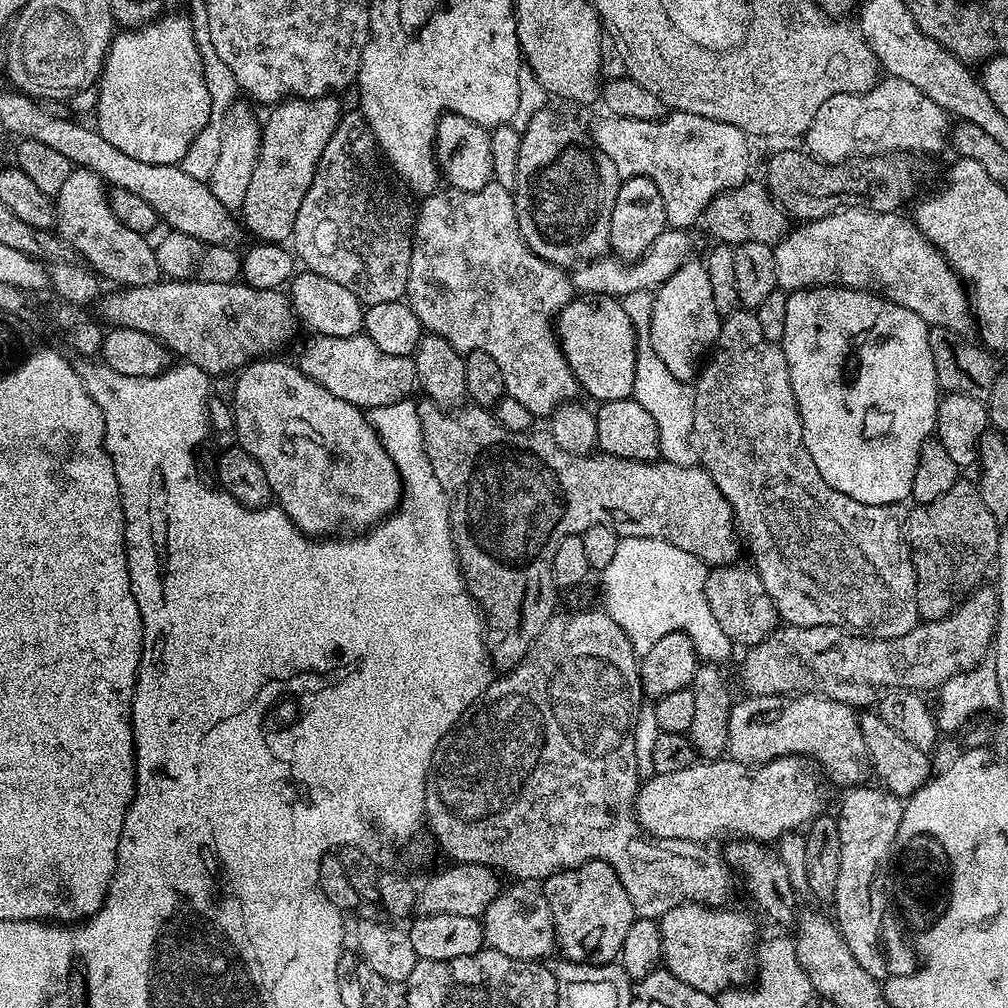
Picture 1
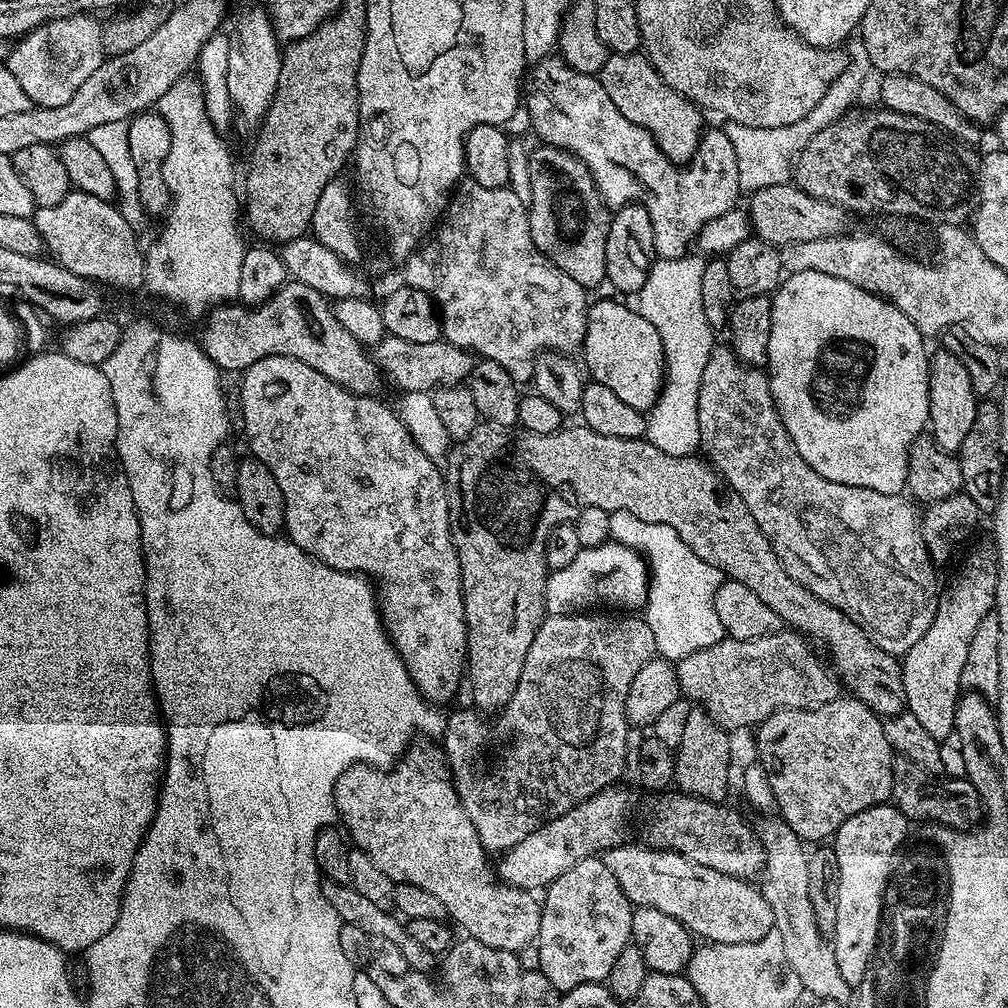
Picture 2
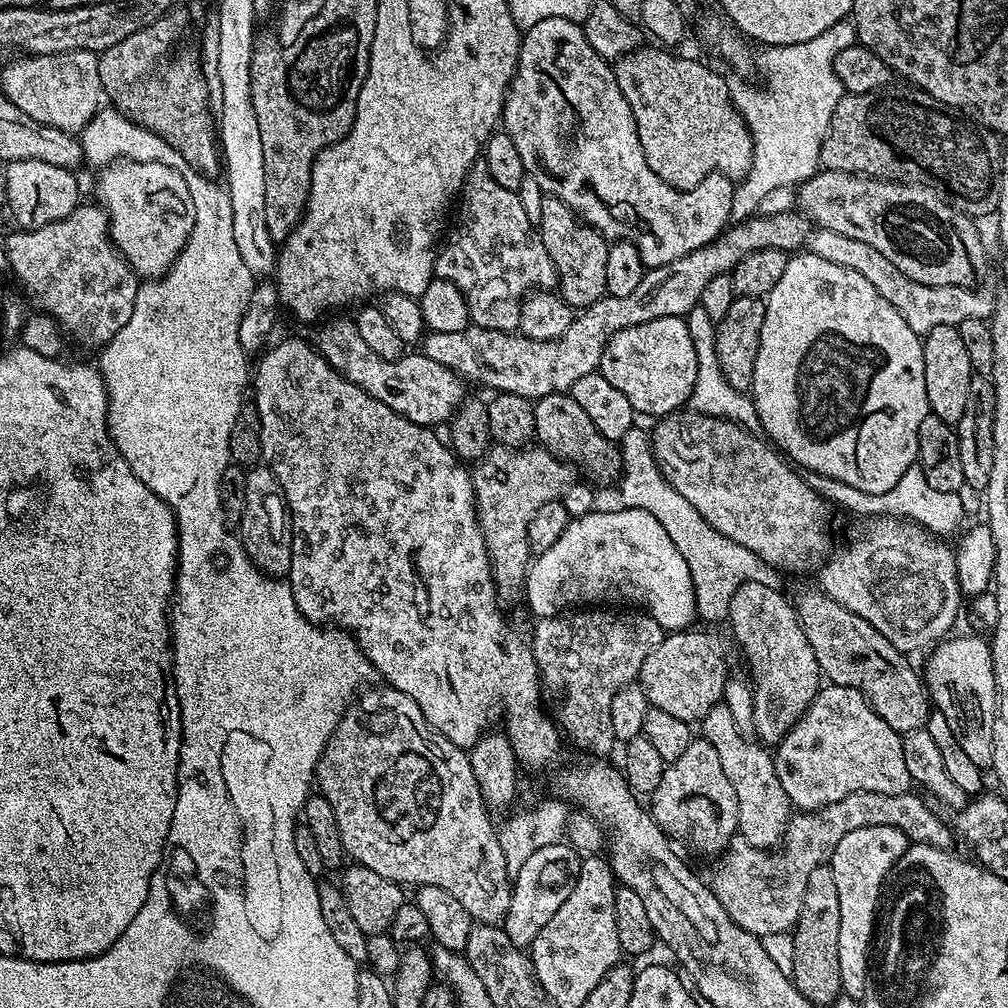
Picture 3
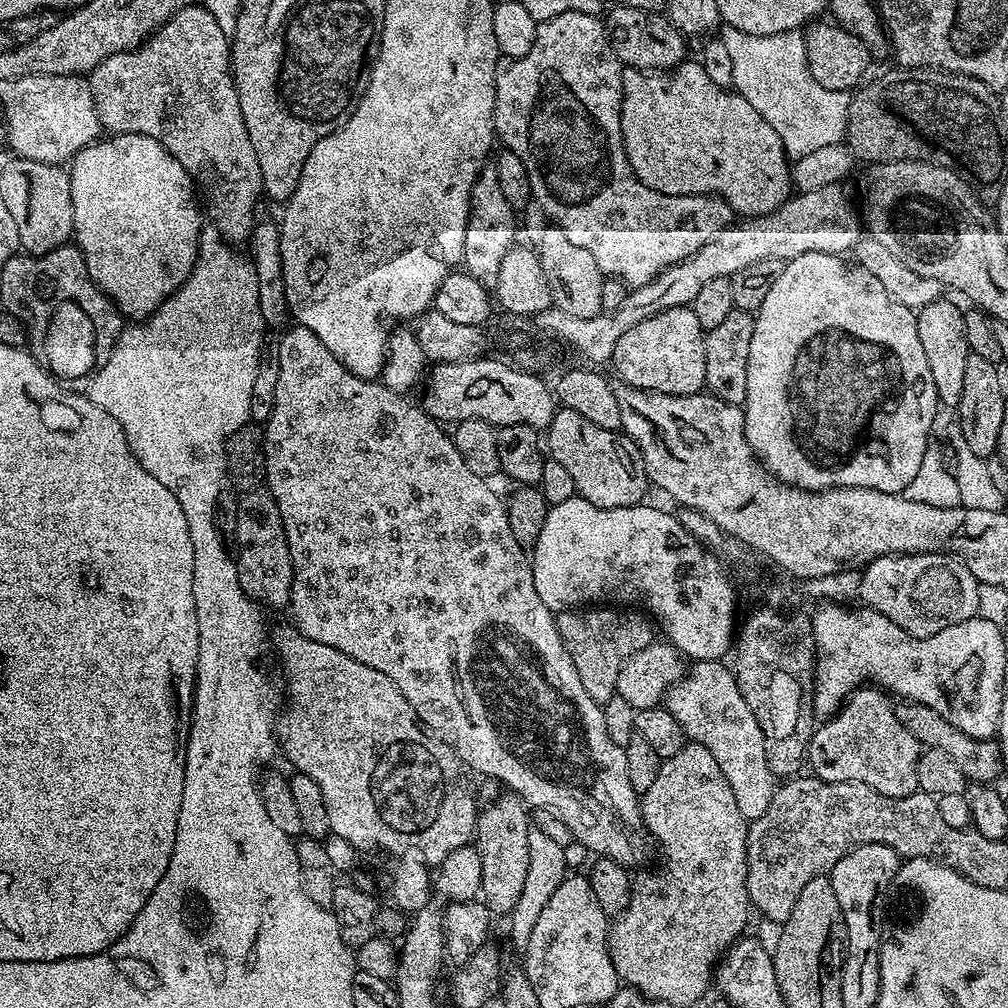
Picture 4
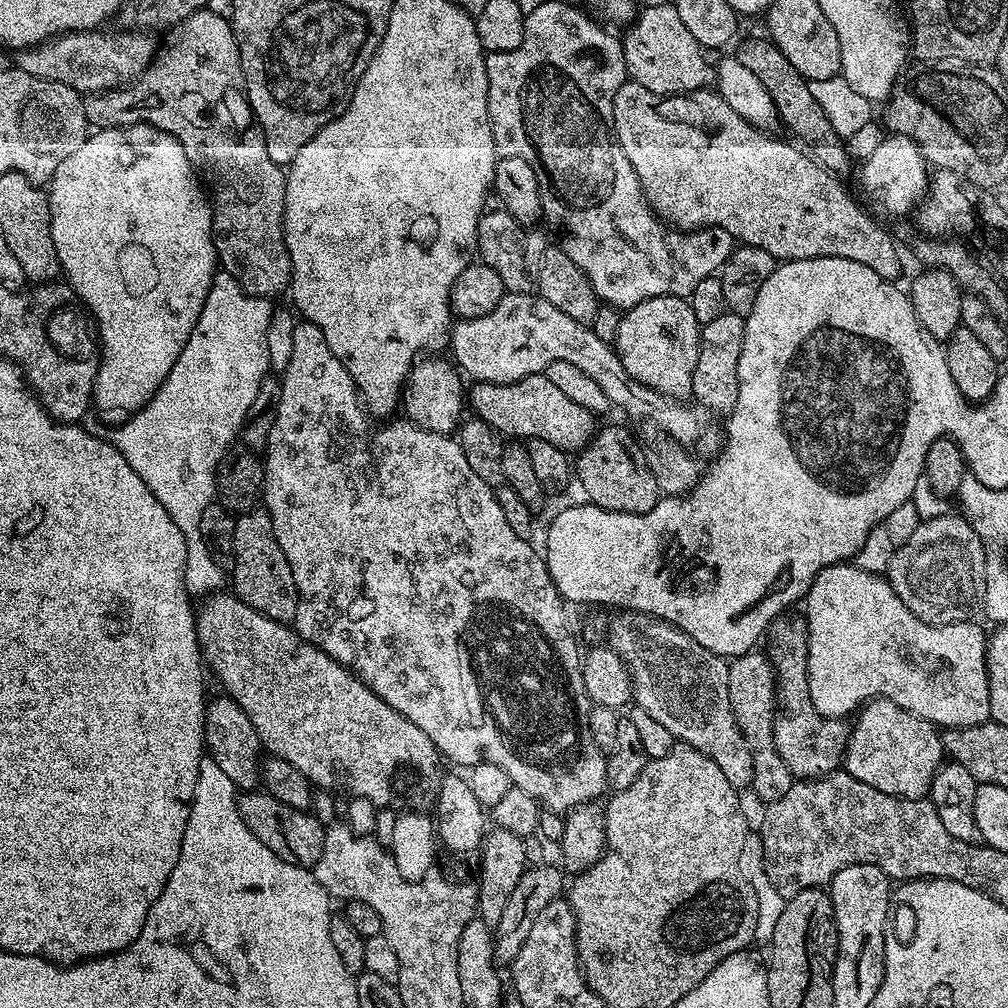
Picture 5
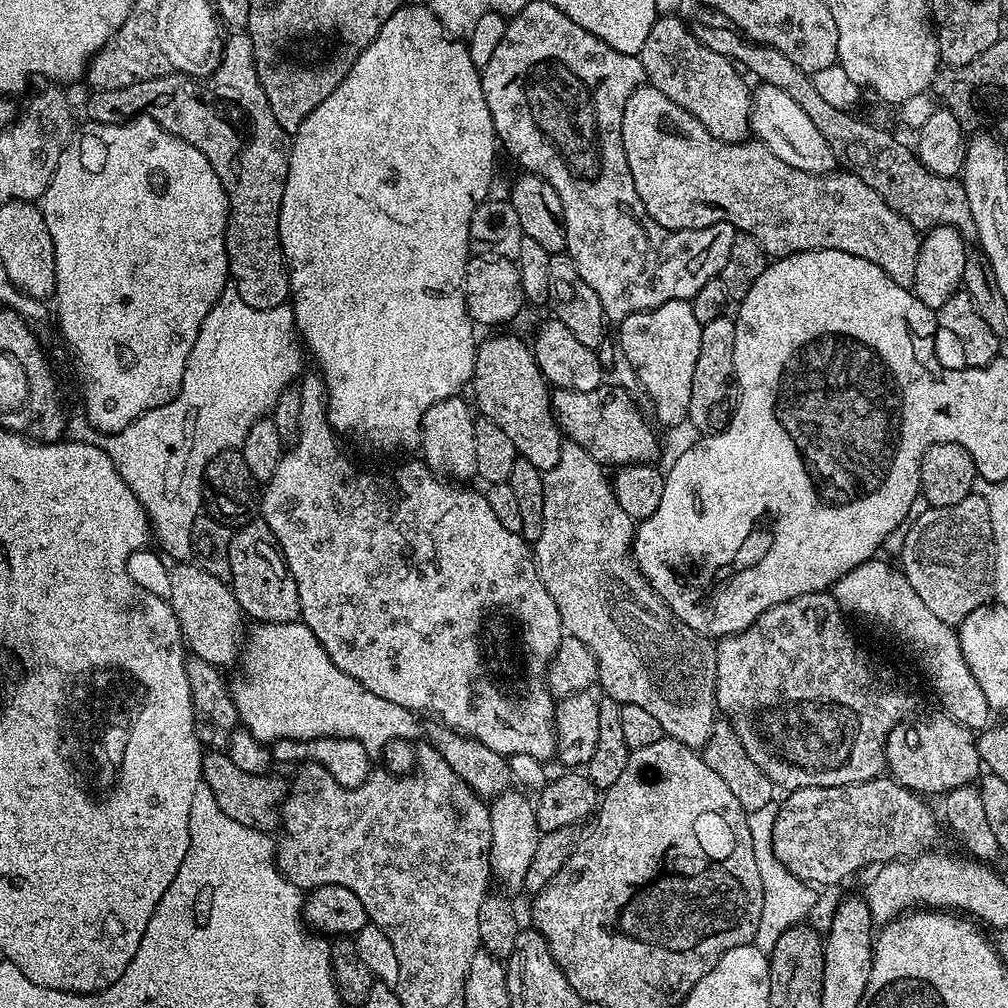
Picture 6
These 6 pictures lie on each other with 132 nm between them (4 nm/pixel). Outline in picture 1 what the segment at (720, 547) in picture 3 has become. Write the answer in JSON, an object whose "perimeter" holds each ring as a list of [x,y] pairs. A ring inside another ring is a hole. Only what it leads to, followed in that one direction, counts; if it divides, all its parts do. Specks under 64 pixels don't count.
{"perimeter":[[[626,536],[618,542],[613,560],[603,565],[603,572],[603,611],[626,630],[638,654],[648,652],[658,638],[679,631],[687,632],[697,653],[705,652],[705,657],[724,662],[734,651],[732,639],[718,626],[718,618],[706,602],[704,587],[709,569],[694,554],[686,554],[686,550],[658,538]]]}

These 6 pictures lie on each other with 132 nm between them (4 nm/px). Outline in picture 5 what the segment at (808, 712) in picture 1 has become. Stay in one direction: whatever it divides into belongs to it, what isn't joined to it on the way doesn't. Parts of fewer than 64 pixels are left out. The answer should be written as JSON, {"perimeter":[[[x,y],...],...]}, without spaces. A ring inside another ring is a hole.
{"perimeter":[[[883,698],[869,700],[859,709],[856,718],[844,748],[843,771],[858,778],[858,782],[866,782],[866,786],[882,790],[882,794],[903,800],[925,799],[932,791],[932,779],[946,760],[937,726]]]}

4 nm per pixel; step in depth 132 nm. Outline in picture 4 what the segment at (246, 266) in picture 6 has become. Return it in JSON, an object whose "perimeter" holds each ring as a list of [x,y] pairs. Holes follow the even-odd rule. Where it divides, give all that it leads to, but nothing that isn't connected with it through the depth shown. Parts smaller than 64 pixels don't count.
{"perimeter":[[[196,4],[178,10],[138,47],[110,54],[98,62],[86,79],[101,129],[112,134],[146,134],[146,138],[157,140],[188,171],[199,195],[200,192],[204,195],[202,204],[207,219],[208,216],[212,219],[209,220],[211,227],[220,231],[222,239],[237,242],[251,237],[258,223],[256,207],[264,196],[262,170],[258,166],[258,154],[254,154],[254,146],[250,146],[236,81],[232,78],[230,37],[222,34],[207,6]]]}

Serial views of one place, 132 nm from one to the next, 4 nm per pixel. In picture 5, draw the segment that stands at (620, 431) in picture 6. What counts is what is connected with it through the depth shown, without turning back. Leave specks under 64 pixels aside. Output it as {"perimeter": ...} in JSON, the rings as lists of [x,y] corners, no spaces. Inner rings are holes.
{"perimeter":[[[546,374],[527,376],[512,384],[476,382],[471,385],[466,400],[479,419],[485,420],[505,437],[550,442],[550,446],[558,446],[569,454],[587,448],[598,431],[594,413],[586,410],[586,406],[578,406],[578,402],[572,401],[567,394],[562,394]]]}

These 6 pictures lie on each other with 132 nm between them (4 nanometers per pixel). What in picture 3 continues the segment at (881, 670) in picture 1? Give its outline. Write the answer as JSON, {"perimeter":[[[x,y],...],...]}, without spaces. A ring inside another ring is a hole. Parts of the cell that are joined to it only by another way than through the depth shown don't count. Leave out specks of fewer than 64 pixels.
{"perimeter":[[[685,630],[669,632],[642,666],[638,683],[644,689],[651,707],[666,710],[674,718],[682,718],[695,725],[703,721],[706,714],[724,699],[724,684],[730,680],[728,674],[728,648],[720,636],[712,632]]]}

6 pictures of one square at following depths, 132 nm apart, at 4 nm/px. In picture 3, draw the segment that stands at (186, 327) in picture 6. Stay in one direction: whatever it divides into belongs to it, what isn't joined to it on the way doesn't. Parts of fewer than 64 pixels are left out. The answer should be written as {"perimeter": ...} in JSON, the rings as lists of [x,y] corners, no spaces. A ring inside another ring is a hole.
{"perimeter":[[[118,160],[103,169],[96,192],[100,195],[99,203],[108,213],[108,235],[111,236],[120,255],[140,278],[159,278],[168,271],[169,266],[178,258],[190,238],[194,226],[194,202],[190,190],[184,181],[184,172],[171,168],[162,162],[134,162]]]}

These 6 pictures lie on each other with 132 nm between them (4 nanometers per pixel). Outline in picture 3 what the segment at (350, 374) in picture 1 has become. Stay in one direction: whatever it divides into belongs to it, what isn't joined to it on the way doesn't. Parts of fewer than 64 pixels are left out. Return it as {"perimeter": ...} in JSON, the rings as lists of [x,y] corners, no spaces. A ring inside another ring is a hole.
{"perimeter":[[[793,210],[773,216],[757,215],[747,220],[733,223],[731,227],[720,233],[715,240],[711,240],[706,246],[678,258],[678,262],[670,262],[666,266],[658,266],[645,271],[642,282],[626,298],[605,295],[598,302],[594,302],[589,308],[583,309],[573,319],[572,324],[564,334],[556,340],[536,341],[521,334],[509,334],[469,326],[466,330],[454,330],[454,334],[442,334],[441,332],[428,332],[422,341],[423,355],[429,356],[442,366],[446,366],[452,372],[459,374],[465,381],[473,380],[476,384],[485,384],[488,388],[496,388],[497,393],[509,392],[518,394],[530,401],[541,400],[546,394],[558,394],[568,392],[578,382],[578,378],[586,378],[586,374],[597,371],[600,367],[600,359],[604,353],[604,347],[618,334],[618,330],[626,330],[630,326],[638,326],[642,322],[654,322],[658,318],[667,316],[687,317],[700,303],[702,290],[706,290],[710,278],[718,278],[731,273],[742,258],[746,258],[751,252],[757,252],[763,248],[783,250],[789,254],[803,249],[807,245],[814,225],[803,212]]]}

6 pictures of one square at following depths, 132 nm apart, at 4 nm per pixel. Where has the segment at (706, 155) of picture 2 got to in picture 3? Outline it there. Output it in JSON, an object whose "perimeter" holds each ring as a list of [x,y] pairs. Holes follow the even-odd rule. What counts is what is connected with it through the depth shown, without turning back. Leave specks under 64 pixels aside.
{"perimeter":[[[544,18],[542,22],[538,22],[538,26],[530,26],[523,33],[516,72],[508,86],[508,95],[504,97],[502,128],[514,142],[514,147],[522,158],[525,173],[532,176],[534,182],[538,182],[538,186],[545,194],[557,196],[566,206],[570,206],[570,210],[575,212],[584,223],[590,225],[595,232],[599,232],[605,240],[609,242],[628,240],[631,242],[638,250],[645,269],[666,266],[670,262],[678,262],[678,258],[706,246],[729,227],[734,181],[729,176],[723,176],[720,172],[711,172],[689,192],[679,192],[674,186],[662,182],[662,178],[658,178],[658,174],[654,174],[654,170],[650,170],[650,166],[646,166],[646,154],[642,154],[642,142],[638,138],[636,119],[630,110],[630,102],[626,102],[622,90],[618,90],[618,78],[613,65],[609,61],[603,60],[598,54],[598,50],[594,50],[594,46],[590,46],[583,27],[577,21],[567,20],[566,18]]]}

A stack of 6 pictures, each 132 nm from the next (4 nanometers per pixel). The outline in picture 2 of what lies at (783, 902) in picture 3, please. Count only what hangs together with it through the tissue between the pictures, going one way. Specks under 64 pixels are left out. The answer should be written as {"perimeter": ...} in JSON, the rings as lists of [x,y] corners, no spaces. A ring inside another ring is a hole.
{"perimeter":[[[625,842],[609,848],[606,853],[610,874],[618,878],[618,886],[622,886],[626,898],[633,906],[662,910],[662,914],[670,914],[689,932],[697,937],[705,936],[708,939],[705,941],[712,944],[758,942],[758,938],[762,938],[774,927],[776,919],[770,902],[755,883],[712,870],[712,884],[704,884],[708,888],[702,890],[700,880],[684,882],[684,878],[674,876],[668,868],[656,866],[652,847],[641,844]],[[686,886],[690,886],[690,890]]]}

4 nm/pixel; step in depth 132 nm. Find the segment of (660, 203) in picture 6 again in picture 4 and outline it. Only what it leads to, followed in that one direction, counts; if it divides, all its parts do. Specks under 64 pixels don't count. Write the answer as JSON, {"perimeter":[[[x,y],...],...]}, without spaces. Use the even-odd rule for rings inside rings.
{"perimeter":[[[692,58],[685,59],[683,64],[676,65],[674,71],[625,67],[622,82],[624,83],[624,93],[620,103],[620,125],[622,126],[626,158],[636,177],[646,186],[650,186],[650,190],[658,190],[667,196],[719,196],[731,206],[733,213],[740,218],[764,216],[767,212],[773,212],[775,208],[780,207],[785,200],[789,199],[794,188],[792,168],[790,167],[790,157],[782,146],[782,138],[778,138],[774,126],[770,126],[770,122],[766,122],[762,118],[762,114],[758,114],[758,110],[754,110],[754,106],[750,106],[750,102],[746,102],[746,98],[742,98],[739,92],[719,88],[715,85],[703,70],[700,62],[695,59],[692,61]]]}

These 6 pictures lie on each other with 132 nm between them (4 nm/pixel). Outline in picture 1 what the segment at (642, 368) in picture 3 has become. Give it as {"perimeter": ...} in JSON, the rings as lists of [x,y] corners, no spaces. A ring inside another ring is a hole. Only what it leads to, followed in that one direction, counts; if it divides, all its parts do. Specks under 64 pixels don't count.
{"perimeter":[[[606,294],[577,295],[567,304],[559,316],[556,317],[555,327],[558,329],[560,348],[564,351],[566,362],[570,366],[572,376],[577,385],[584,388],[596,399],[596,402],[605,400],[626,400],[633,395],[636,362],[636,327],[630,322],[623,303],[617,297]]]}

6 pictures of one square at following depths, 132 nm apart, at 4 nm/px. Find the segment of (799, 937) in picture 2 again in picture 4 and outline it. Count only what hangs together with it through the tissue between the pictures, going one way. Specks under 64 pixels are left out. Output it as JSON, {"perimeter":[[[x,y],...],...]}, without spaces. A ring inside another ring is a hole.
{"perimeter":[[[720,660],[695,661],[681,680],[668,689],[666,707],[674,718],[678,718],[678,726],[682,726],[685,737],[691,743],[706,746],[706,750],[714,754],[718,766],[722,766],[722,774],[726,774],[726,782],[730,782],[730,790],[734,790],[734,802],[738,802],[738,810],[742,810],[745,820],[760,820],[774,798],[778,778],[770,770],[770,762],[766,758],[762,726],[758,726],[758,718],[754,718],[750,706],[746,706],[746,698],[742,698],[742,690],[738,690],[733,669],[729,665],[727,668]]]}

